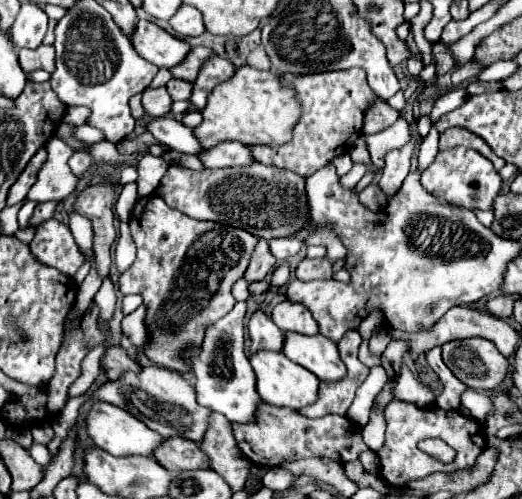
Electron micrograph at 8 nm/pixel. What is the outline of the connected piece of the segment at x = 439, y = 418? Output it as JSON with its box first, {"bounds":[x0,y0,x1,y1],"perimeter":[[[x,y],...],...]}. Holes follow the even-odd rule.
{"bounds":[378,401,486,481],"perimeter":[[[392,401],[384,409],[384,415],[386,415],[386,443],[378,451],[378,457],[380,457],[380,475],[384,479],[388,479],[390,473],[394,473],[398,477],[404,477],[406,481],[422,479],[424,475],[434,473],[434,471],[452,473],[452,471],[458,471],[458,469],[474,465],[476,457],[486,447],[486,437],[480,431],[480,425],[474,419],[462,415],[460,411],[444,411],[444,409],[438,409],[438,407],[420,409],[414,403]],[[422,439],[442,439],[444,443],[448,443],[456,451],[454,461],[452,463],[442,463],[436,457],[420,451],[416,447],[416,443],[422,441]],[[420,459],[424,461],[424,475],[420,475]]]}

